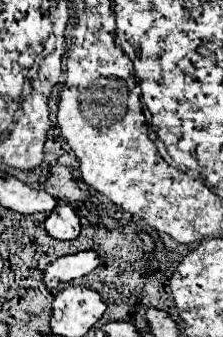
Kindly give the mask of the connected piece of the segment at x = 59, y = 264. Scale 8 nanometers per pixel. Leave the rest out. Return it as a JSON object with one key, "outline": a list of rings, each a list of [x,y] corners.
{"outline":[[[81,250],[77,254],[67,254],[51,262],[45,270],[45,284],[49,290],[59,288],[65,282],[81,278],[99,266],[101,258],[95,250]]]}

